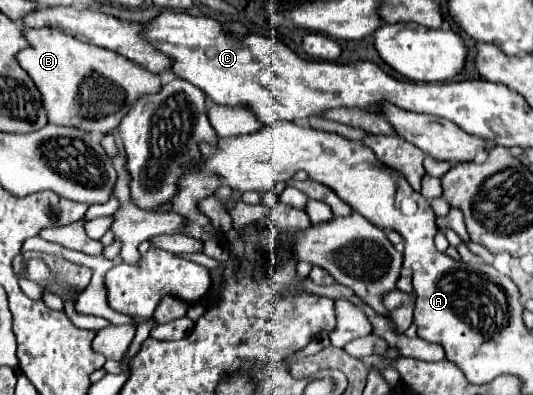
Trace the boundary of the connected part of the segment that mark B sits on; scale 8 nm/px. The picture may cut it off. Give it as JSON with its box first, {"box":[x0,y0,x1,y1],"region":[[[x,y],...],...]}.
{"box":[17,30,161,134],"region":[[[23,30],[23,36],[29,46],[17,54],[17,62],[41,92],[43,108],[53,124],[107,134],[119,126],[121,118],[141,94],[155,94],[161,86],[157,74],[129,58],[79,42],[59,30]]]}

